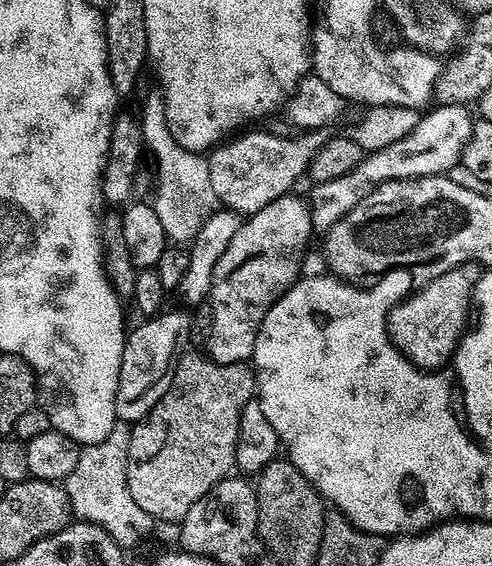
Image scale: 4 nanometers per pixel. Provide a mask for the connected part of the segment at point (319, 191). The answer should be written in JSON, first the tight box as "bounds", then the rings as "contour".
{"bounds":[309,102,474,231],"contour":[[[447,102],[439,105],[425,112],[418,125],[406,137],[381,150],[369,152],[364,161],[350,173],[334,181],[315,184],[309,197],[313,226],[321,231],[330,229],[384,183],[451,172],[461,162],[465,145],[472,139],[474,115],[468,111],[470,109],[467,104]]]}

